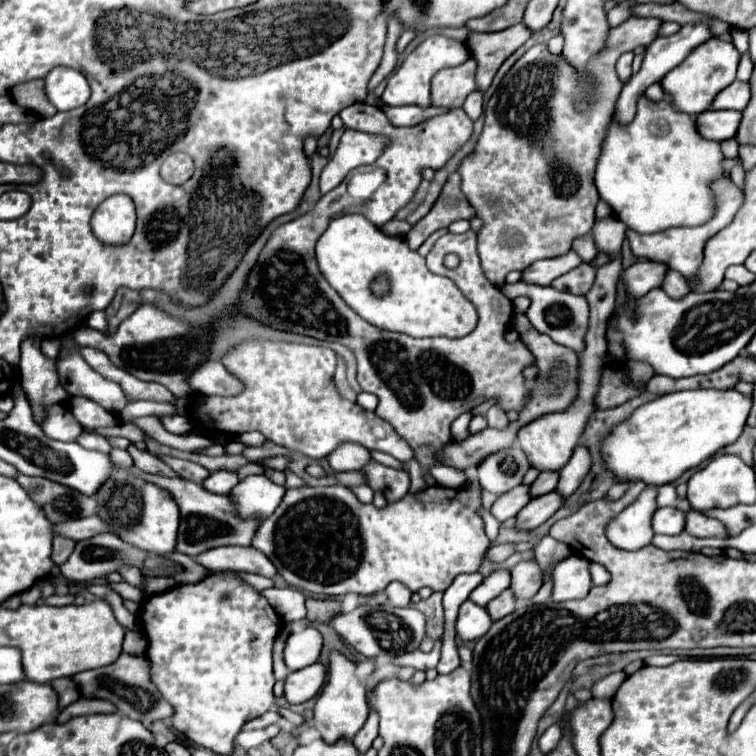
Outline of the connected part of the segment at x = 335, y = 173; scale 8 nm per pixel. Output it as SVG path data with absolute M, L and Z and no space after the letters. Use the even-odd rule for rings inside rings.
M347 128L341 136L337 152L329 158L329 164L321 174L321 180L319 180L321 192L329 192L335 186L339 186L353 168L375 162L383 148L385 148L385 142L381 136L371 136L371 134Z

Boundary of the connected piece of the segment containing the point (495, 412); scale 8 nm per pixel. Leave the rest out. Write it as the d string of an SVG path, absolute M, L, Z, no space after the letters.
M491 406L489 412L487 412L487 420L489 420L489 426L507 426L507 416L505 412L499 408L499 406Z

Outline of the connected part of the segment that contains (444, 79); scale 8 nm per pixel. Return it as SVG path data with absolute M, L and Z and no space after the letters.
M470 57L461 66L439 70L431 80L431 106L457 108L459 102L477 90L475 72L477 62Z

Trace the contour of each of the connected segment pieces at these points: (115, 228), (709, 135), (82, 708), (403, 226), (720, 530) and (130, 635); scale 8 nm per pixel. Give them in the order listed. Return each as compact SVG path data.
M127 194L109 196L93 214L91 228L105 244L127 242L135 230L135 204Z
M705 110L695 116L697 132L707 140L727 140L737 134L741 112L735 110Z
M81 696L81 698L75 700L73 704L65 706L65 708L59 712L57 720L59 720L59 722L67 722L67 720L71 720L71 718L75 718L75 716L97 714L97 712L117 712L117 708L115 708L115 704L109 702L109 700L101 700L101 698L83 698L83 696Z
M389 220L389 222L381 228L381 232L387 234L387 236L405 236L405 234L409 232L409 228L411 228L411 224L405 222L405 220Z
M687 512L685 516L685 532L691 534L691 536L697 536L697 538L727 538L727 530L725 526L715 520L715 518L707 518L699 512Z
M127 630L125 634L125 640L123 640L123 652L127 654L135 654L135 656L143 656L145 654L145 648L147 648L147 640L141 632L135 632L135 630Z

